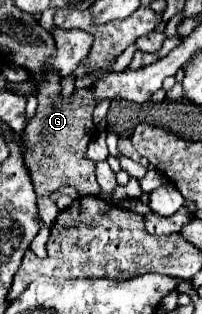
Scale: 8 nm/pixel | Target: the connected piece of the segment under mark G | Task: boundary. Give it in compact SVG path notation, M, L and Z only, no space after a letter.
M56 72L46 74L46 84L36 84L40 90L38 94L38 110L36 116L30 120L30 124L24 128L24 138L26 138L26 152L24 152L24 162L32 172L34 188L38 196L48 196L50 192L62 188L62 186L72 186L78 190L80 196L96 196L98 194L98 184L94 176L94 162L86 158L86 148L92 140L92 110L94 110L94 100L90 88L76 90L70 100L60 98L60 76Z

